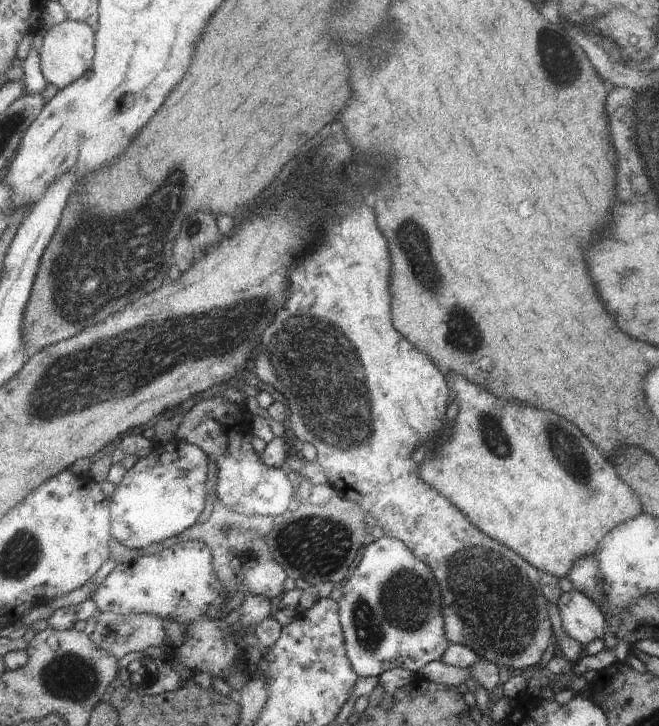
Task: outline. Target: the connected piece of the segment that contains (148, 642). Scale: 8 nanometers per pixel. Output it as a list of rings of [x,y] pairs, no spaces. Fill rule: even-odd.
[[[99,613],[95,630],[90,636],[120,661],[125,655],[147,650],[151,646],[163,646],[169,635],[168,630],[163,628],[164,622],[160,616],[149,613]]]

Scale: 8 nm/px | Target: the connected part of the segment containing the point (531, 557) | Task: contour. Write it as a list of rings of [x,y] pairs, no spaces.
[[[449,373],[447,376],[451,384],[451,390],[456,392],[455,402],[459,408],[459,416],[457,416],[457,420],[454,420],[455,426],[453,426],[452,435],[449,436],[448,440],[439,448],[429,450],[425,462],[421,462],[422,476],[437,488],[443,496],[452,501],[457,508],[460,508],[461,512],[464,512],[464,515],[473,524],[476,524],[483,532],[493,537],[493,540],[498,540],[507,548],[513,548],[513,552],[516,552],[520,557],[524,557],[525,560],[529,560],[528,563],[538,571],[552,574],[559,579],[566,576],[569,567],[577,557],[593,554],[597,543],[610,529],[621,524],[622,521],[640,514],[640,502],[635,498],[631,487],[617,476],[617,472],[611,468],[605,458],[591,446],[591,442],[573,424],[569,424],[567,420],[563,420],[563,418],[559,418],[551,412],[545,412],[545,410],[533,410],[533,408],[529,408],[524,404],[501,402],[493,396],[493,393],[482,389],[459,373]]]

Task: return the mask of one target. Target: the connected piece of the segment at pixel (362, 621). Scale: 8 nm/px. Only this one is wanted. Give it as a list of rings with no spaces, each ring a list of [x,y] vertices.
[[[384,535],[375,542],[370,542],[361,551],[359,561],[353,568],[352,575],[343,584],[341,588],[343,595],[338,602],[340,604],[340,621],[344,629],[346,640],[346,651],[348,652],[349,660],[352,661],[353,668],[356,669],[360,677],[377,677],[379,678],[385,671],[393,670],[394,668],[404,668],[419,673],[419,671],[433,661],[441,661],[445,651],[451,646],[451,641],[446,638],[445,620],[443,620],[444,600],[441,600],[441,586],[437,584],[437,577],[433,569],[425,564],[420,558],[413,554],[412,549],[408,547],[401,539],[388,537]]]

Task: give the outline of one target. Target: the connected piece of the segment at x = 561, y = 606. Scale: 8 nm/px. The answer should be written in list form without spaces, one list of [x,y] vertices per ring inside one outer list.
[[[579,591],[562,592],[553,606],[560,616],[558,627],[583,647],[592,640],[601,639],[607,629],[601,608]]]

